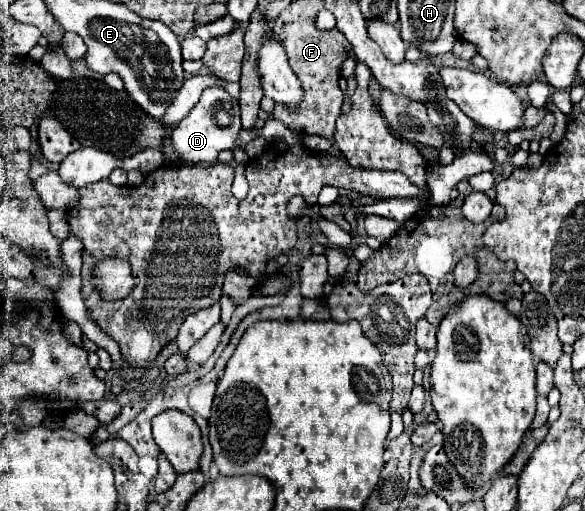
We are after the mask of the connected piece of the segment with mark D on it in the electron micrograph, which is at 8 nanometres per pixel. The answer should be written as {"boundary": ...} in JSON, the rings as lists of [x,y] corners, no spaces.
{"boundary":[[[206,88],[200,102],[192,108],[192,112],[172,130],[172,148],[176,152],[178,162],[192,164],[192,166],[210,166],[218,162],[218,154],[222,150],[238,150],[242,148],[248,158],[258,158],[264,154],[268,142],[266,140],[254,140],[250,144],[238,144],[238,132],[242,130],[240,122],[240,108],[238,100],[232,98],[224,88]]]}

